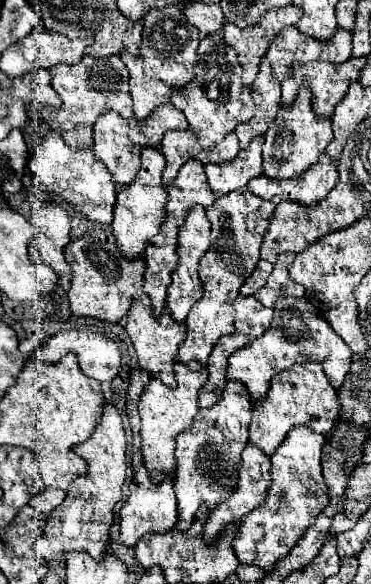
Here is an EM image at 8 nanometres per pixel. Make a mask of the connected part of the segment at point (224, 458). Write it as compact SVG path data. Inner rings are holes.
M227 382L221 400L209 410L199 410L191 428L177 436L177 470L173 478L177 508L179 508L179 530L187 530L197 518L197 510L207 506L209 514L219 502L227 500L237 484L237 472L241 464L241 452L247 446L247 426L251 420L251 400L243 390L243 384Z

